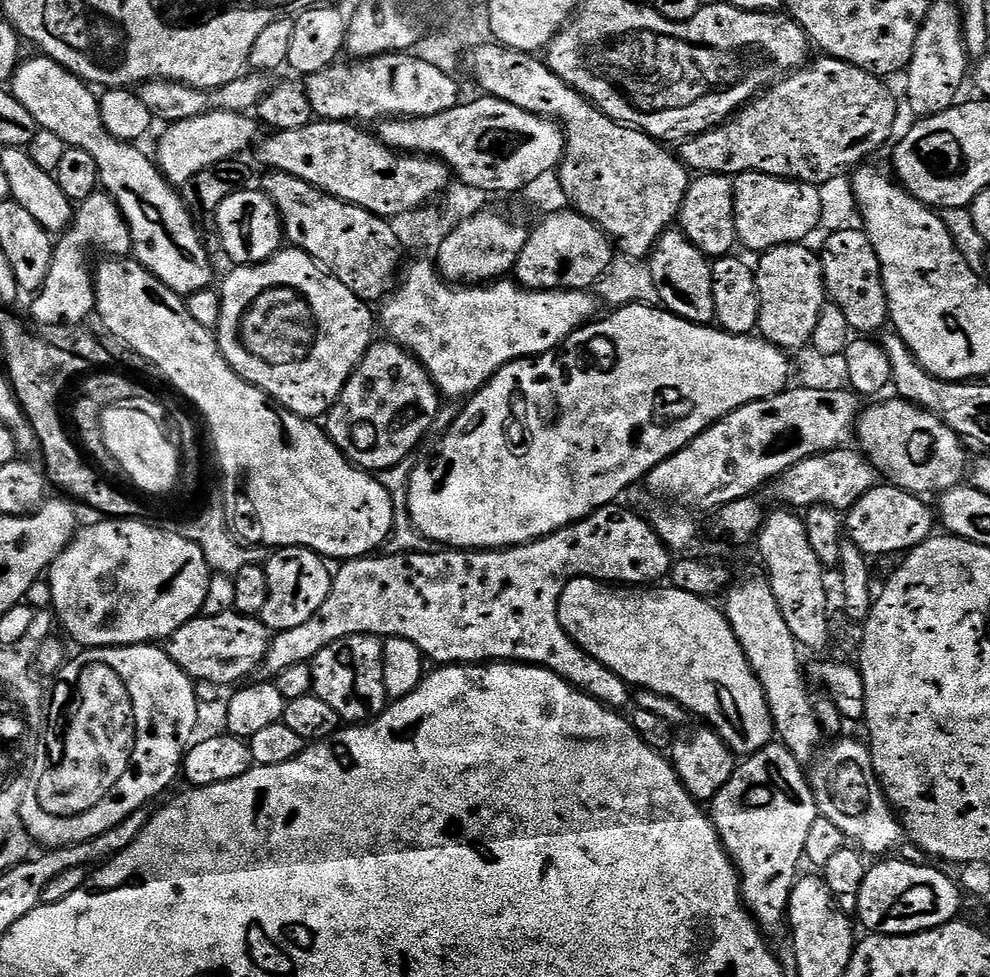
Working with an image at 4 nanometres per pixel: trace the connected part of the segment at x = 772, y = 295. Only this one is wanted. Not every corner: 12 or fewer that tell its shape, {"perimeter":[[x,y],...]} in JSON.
{"perimeter":[[771,248],[754,268],[759,335],[811,345],[826,303],[819,255]]}

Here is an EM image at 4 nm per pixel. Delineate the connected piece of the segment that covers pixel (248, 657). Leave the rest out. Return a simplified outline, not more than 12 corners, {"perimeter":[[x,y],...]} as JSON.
{"perimeter":[[233,610],[168,637],[193,681],[236,686],[263,665],[268,627]]}

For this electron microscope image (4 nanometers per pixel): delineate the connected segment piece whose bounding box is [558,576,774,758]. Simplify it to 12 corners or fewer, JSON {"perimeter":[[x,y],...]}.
{"perimeter":[[565,586],[558,618],[737,757],[773,743],[760,679],[703,596]]}

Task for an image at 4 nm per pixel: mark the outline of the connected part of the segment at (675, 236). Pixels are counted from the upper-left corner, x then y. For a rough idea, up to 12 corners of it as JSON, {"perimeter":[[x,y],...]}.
{"perimeter":[[684,232],[646,263],[667,311],[715,321],[713,261]]}

